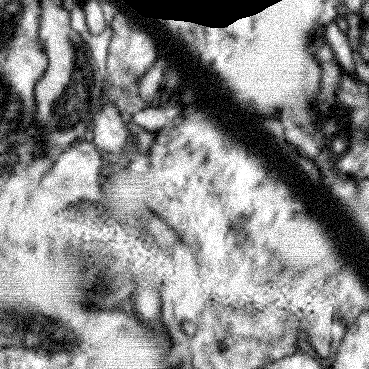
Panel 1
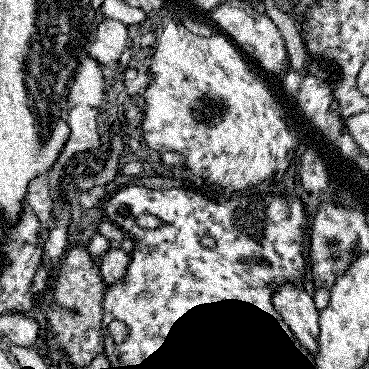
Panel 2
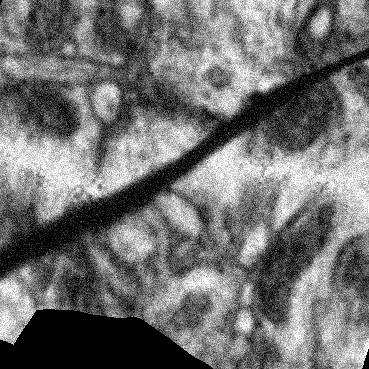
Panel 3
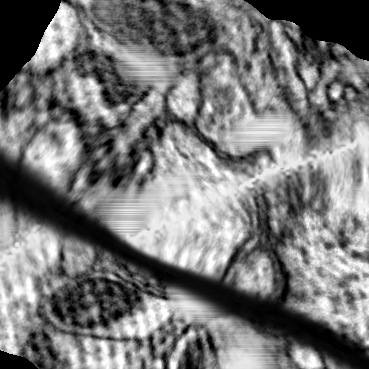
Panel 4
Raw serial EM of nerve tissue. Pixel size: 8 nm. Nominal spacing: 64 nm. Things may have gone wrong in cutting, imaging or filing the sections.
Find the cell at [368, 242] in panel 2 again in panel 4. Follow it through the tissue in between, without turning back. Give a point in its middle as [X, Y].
[99, 73]

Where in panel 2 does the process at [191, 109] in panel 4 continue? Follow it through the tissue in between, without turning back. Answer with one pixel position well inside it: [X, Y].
[313, 171]

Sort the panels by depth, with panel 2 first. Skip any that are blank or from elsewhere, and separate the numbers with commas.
2, 3, 1, 4

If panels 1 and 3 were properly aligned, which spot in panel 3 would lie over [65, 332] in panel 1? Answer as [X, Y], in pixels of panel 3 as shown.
[355, 77]

